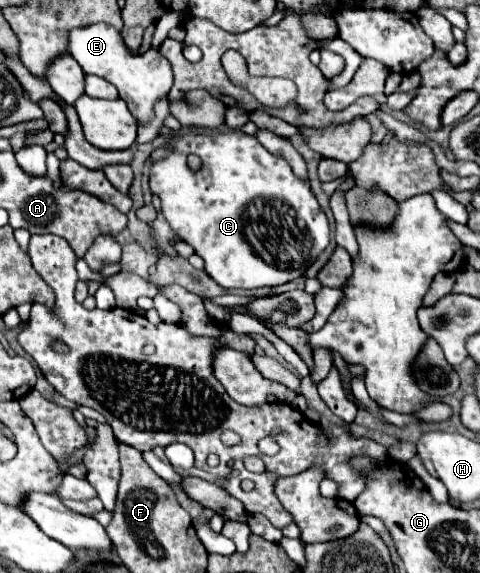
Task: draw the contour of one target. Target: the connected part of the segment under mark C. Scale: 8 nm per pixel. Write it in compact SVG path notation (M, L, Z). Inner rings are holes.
M229 132L229 134L185 134L185 136L175 138L169 146L173 146L175 152L171 156L167 156L165 160L159 160L151 166L151 174L149 174L151 192L161 198L161 212L163 212L165 220L171 224L171 228L175 230L175 234L179 234L187 244L193 246L195 254L199 254L205 260L205 272L223 288L261 288L261 286L279 286L279 284L291 282L295 278L301 278L307 272L307 268L317 260L317 256L329 246L329 236L331 236L329 220L327 220L325 212L321 210L317 198L313 196L311 188L305 182L301 182L299 178L295 178L295 174L291 172L287 162L283 162L281 158L267 152L255 136L237 134L237 132ZM187 154L197 154L201 158L199 170L189 168Z

